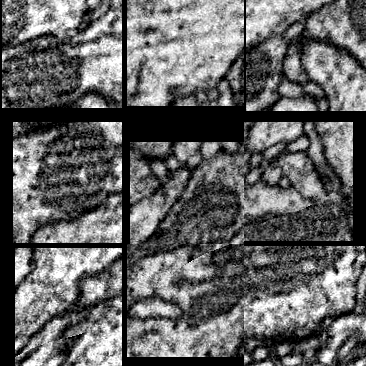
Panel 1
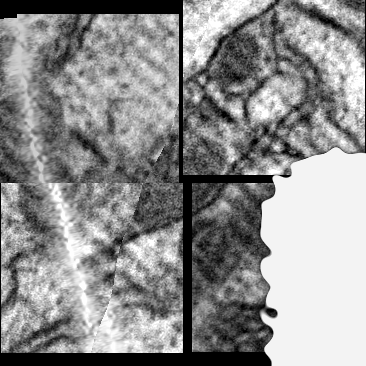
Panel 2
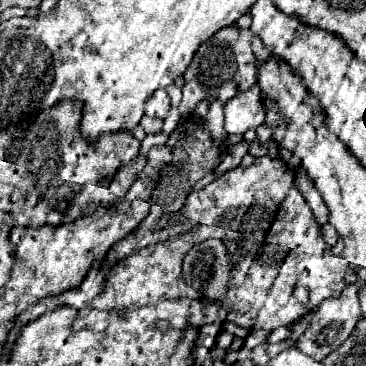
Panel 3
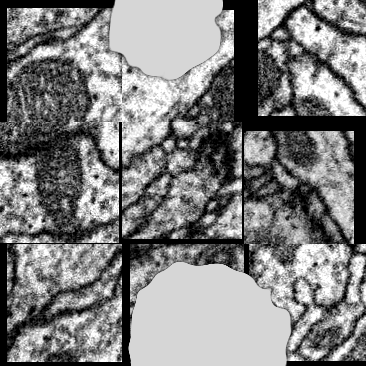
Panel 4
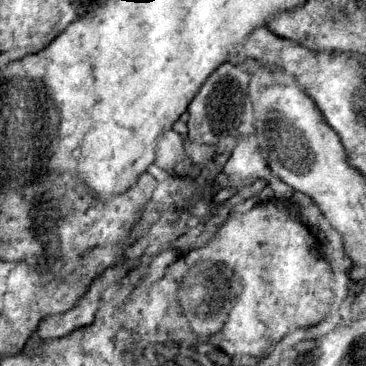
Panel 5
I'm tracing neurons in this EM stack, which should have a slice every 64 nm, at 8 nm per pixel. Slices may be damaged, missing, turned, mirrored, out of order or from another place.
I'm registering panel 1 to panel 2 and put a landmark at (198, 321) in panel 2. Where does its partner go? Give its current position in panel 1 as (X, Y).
(212, 337)

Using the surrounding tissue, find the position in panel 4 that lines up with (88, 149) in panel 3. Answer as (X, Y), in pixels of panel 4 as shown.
(111, 163)

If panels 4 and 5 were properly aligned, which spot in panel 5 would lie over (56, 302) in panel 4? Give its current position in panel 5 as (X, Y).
(35, 330)

